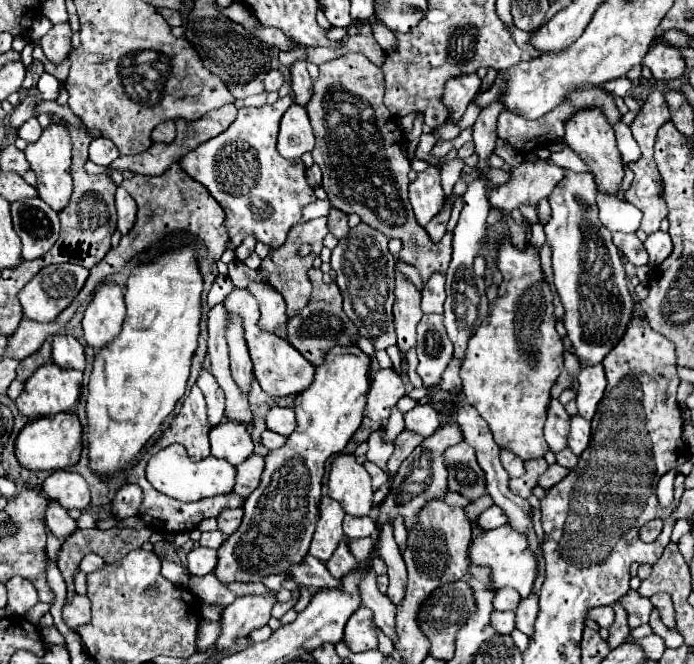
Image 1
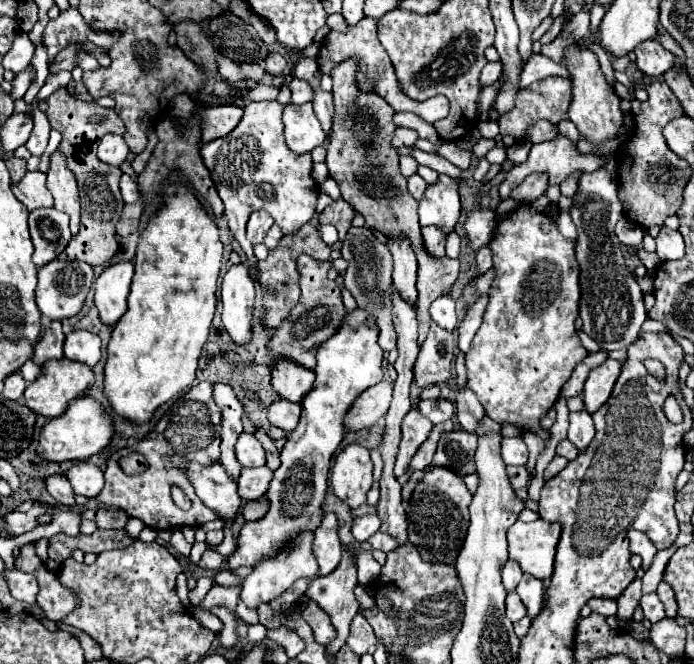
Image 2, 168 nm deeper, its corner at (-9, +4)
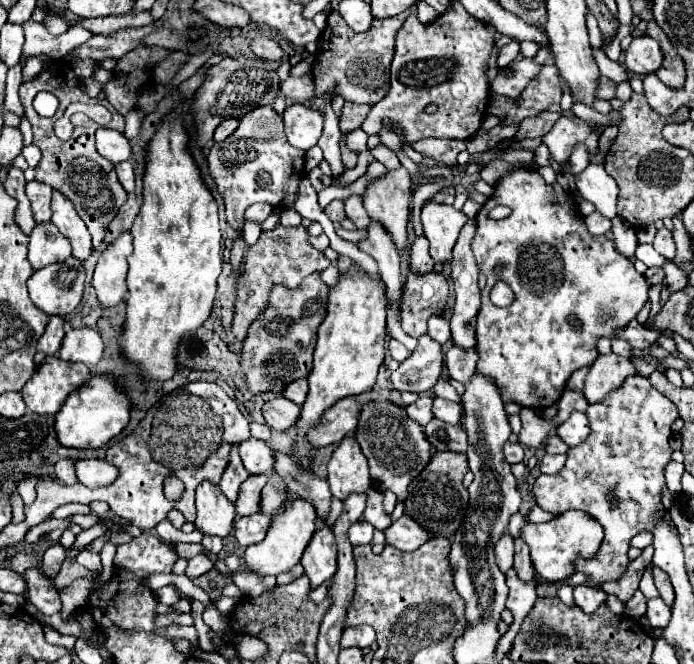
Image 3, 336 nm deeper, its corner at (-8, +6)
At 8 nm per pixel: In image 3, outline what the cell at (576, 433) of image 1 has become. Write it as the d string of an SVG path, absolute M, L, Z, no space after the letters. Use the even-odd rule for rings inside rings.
M579 411L571 413L571 417L557 427L557 435L559 435L569 447L579 445L579 443L585 441L587 435L589 435L589 419L587 419L587 415L585 415L585 413L579 413Z

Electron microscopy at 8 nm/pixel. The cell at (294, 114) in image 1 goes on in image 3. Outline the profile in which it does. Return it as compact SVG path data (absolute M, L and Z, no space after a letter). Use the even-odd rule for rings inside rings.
M289 105L283 113L287 141L297 149L311 149L317 145L323 129L323 117L319 111L305 105Z

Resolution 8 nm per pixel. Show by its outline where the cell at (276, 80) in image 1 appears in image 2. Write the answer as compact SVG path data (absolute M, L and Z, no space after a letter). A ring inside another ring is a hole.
M270 53L270 55L264 59L264 69L266 69L270 75L282 75L282 71L286 69L286 59L284 59L280 53Z

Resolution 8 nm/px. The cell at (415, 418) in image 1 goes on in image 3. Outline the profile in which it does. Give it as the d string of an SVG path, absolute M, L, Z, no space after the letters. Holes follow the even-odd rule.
M435 397L433 399L433 417L445 421L445 423L459 423L461 421L461 415L463 415L463 409L459 403L453 403L453 401L447 401L447 399L441 399L441 397Z

